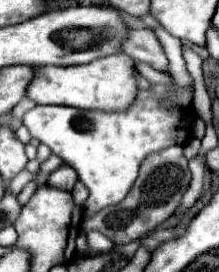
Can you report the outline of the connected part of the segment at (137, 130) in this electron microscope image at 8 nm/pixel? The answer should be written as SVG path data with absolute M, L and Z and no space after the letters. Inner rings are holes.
M173 78L169 86L153 84L149 90L139 90L137 98L125 112L103 110L77 110L67 106L35 106L23 116L23 124L33 138L47 144L53 154L61 156L87 186L89 198L83 204L83 212L95 214L105 206L121 202L139 172L141 162L159 150L169 146L185 146L191 134L191 100L193 90L179 86ZM167 104L171 108L167 108Z

